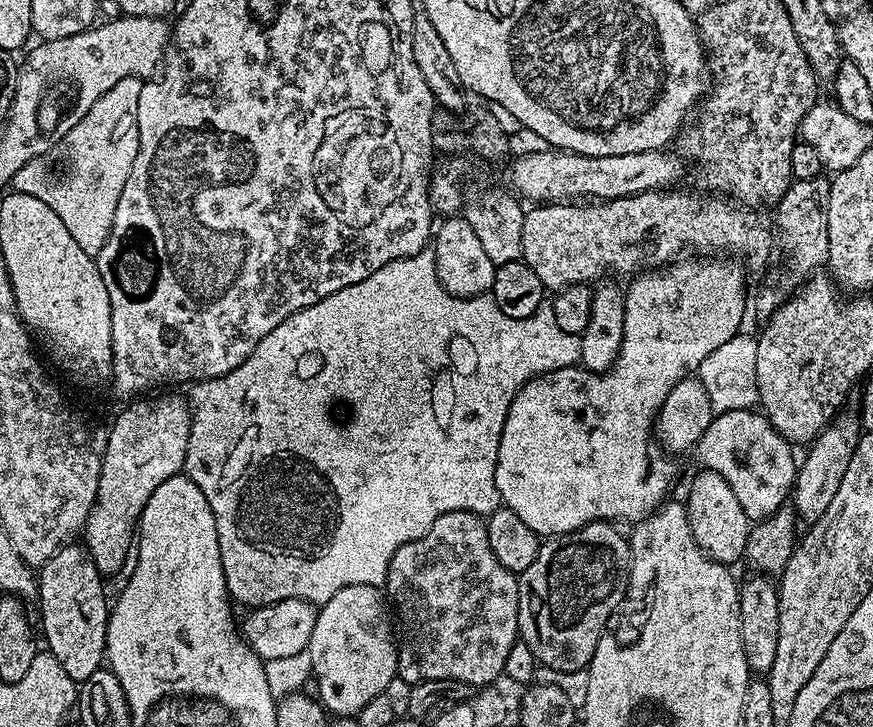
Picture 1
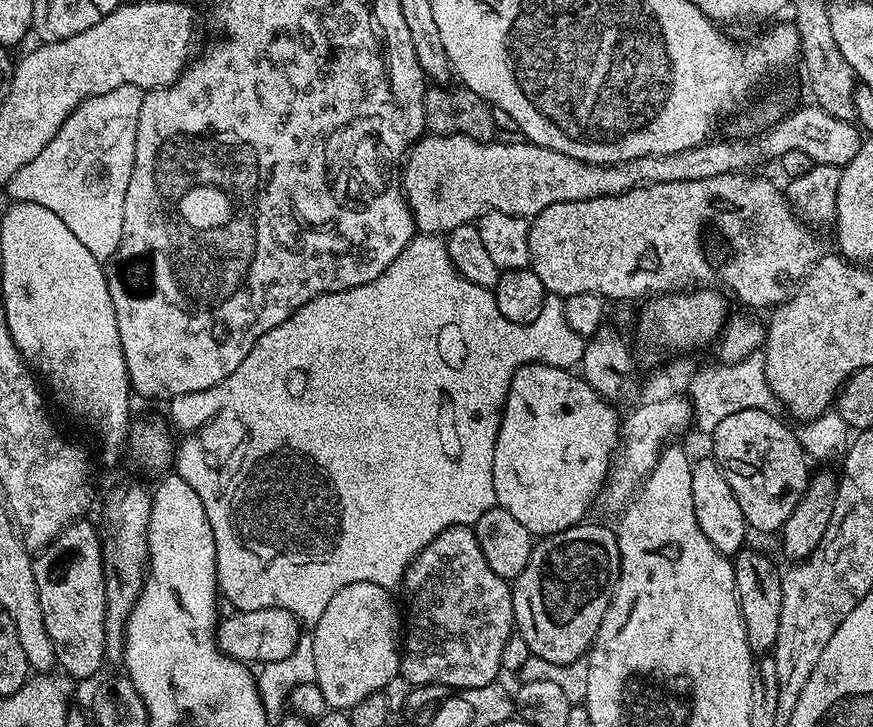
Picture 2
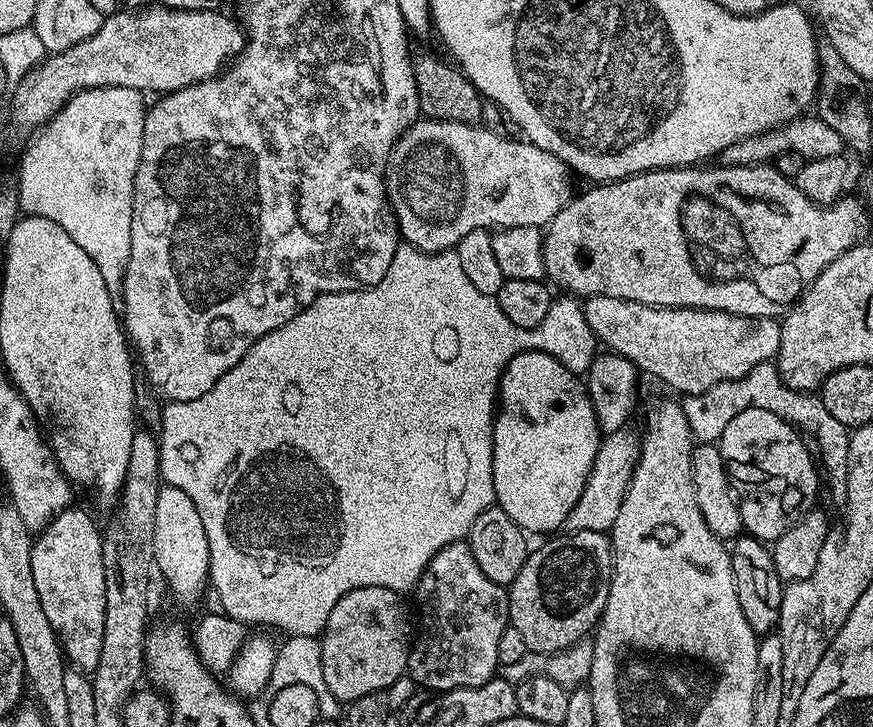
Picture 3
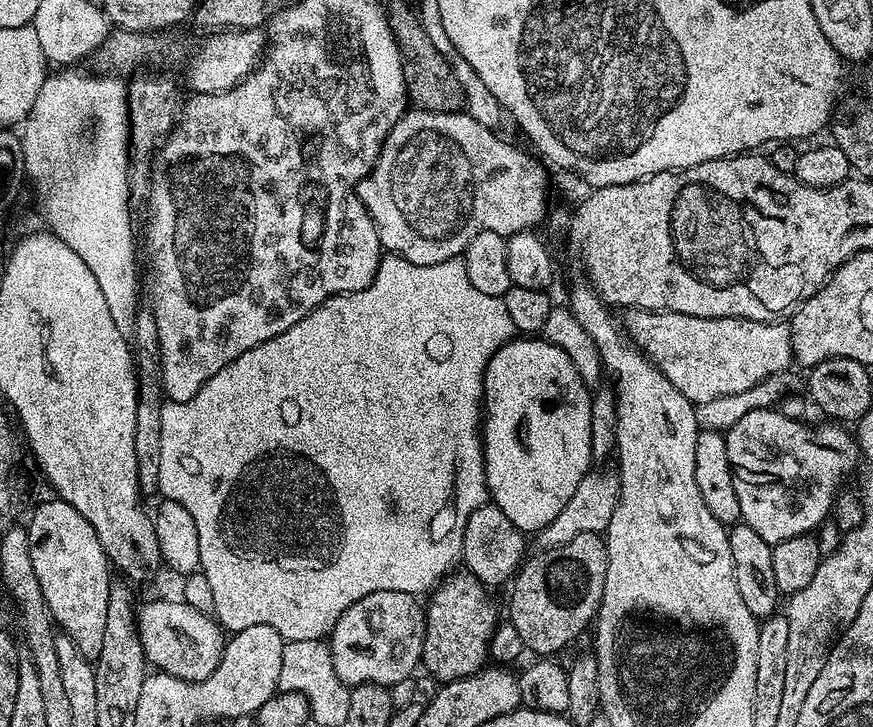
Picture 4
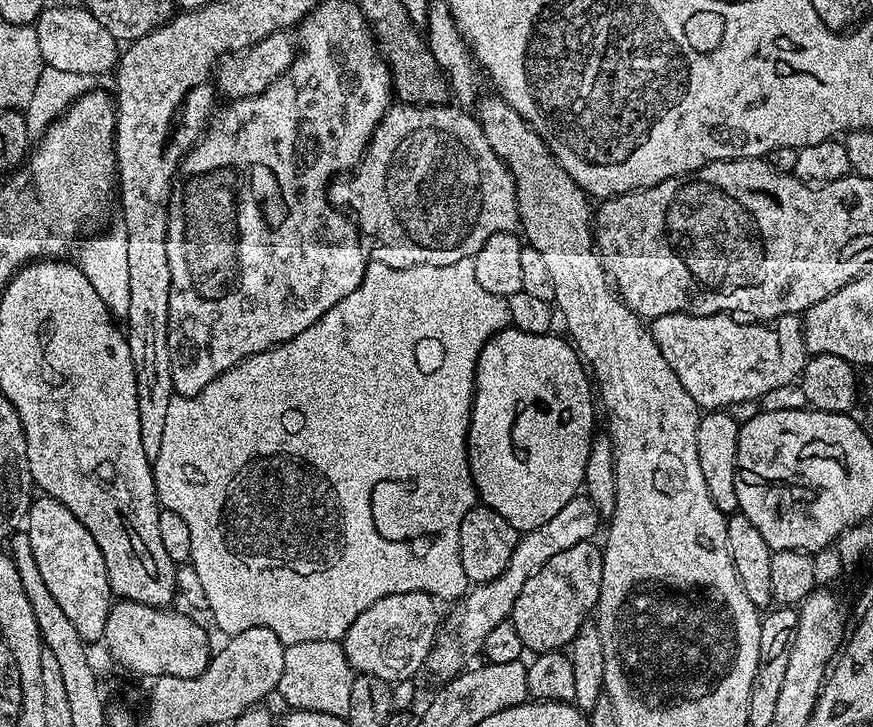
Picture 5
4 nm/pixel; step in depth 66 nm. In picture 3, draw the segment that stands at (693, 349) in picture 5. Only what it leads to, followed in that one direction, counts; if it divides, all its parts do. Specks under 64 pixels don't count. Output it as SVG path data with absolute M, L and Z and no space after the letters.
M602 295L587 297L582 309L586 326L590 326L601 345L609 344L612 347L609 349L615 355L624 356L641 373L649 372L654 379L669 384L685 397L700 395L716 383L748 375L756 365L773 361L781 345L780 323L775 317L731 315L729 312L710 312L703 308L655 308L653 304Z

